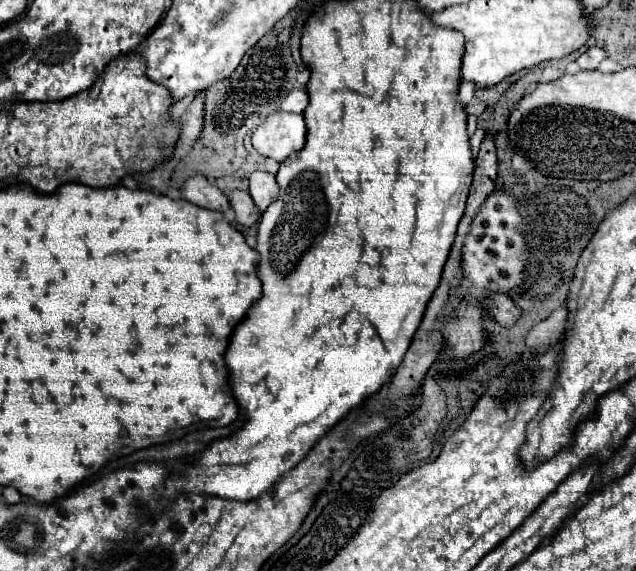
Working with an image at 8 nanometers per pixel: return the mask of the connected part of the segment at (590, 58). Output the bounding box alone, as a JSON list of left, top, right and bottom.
[575,46,607,70]

